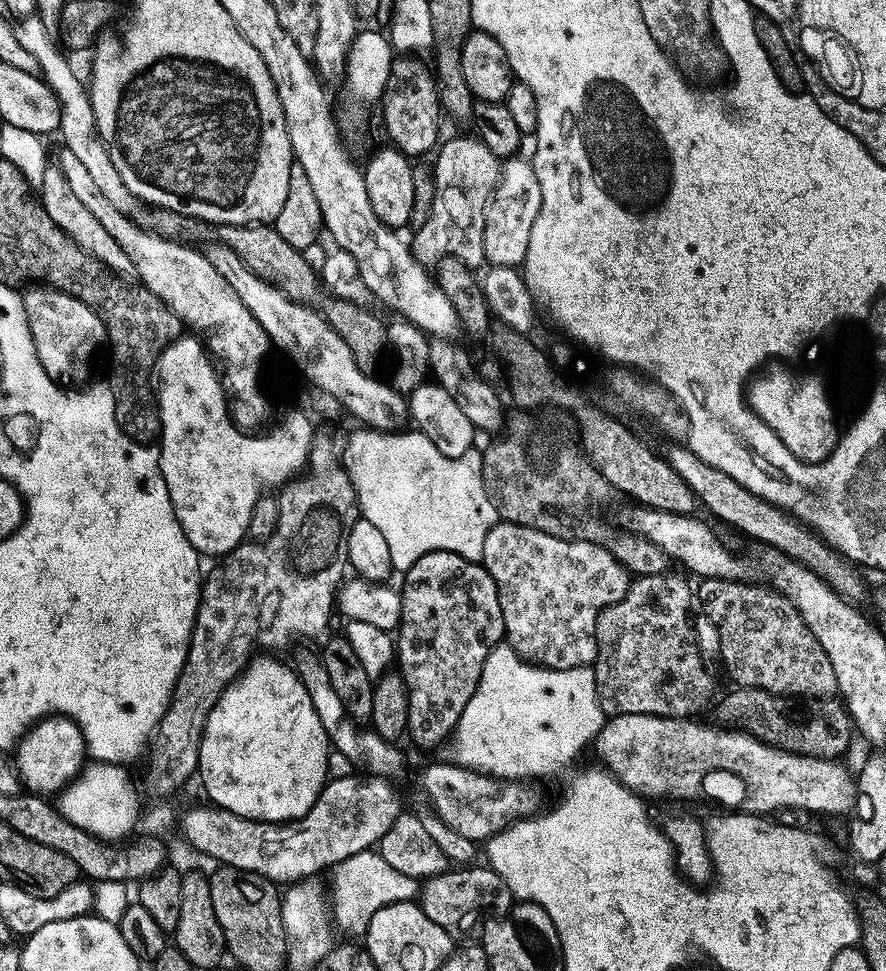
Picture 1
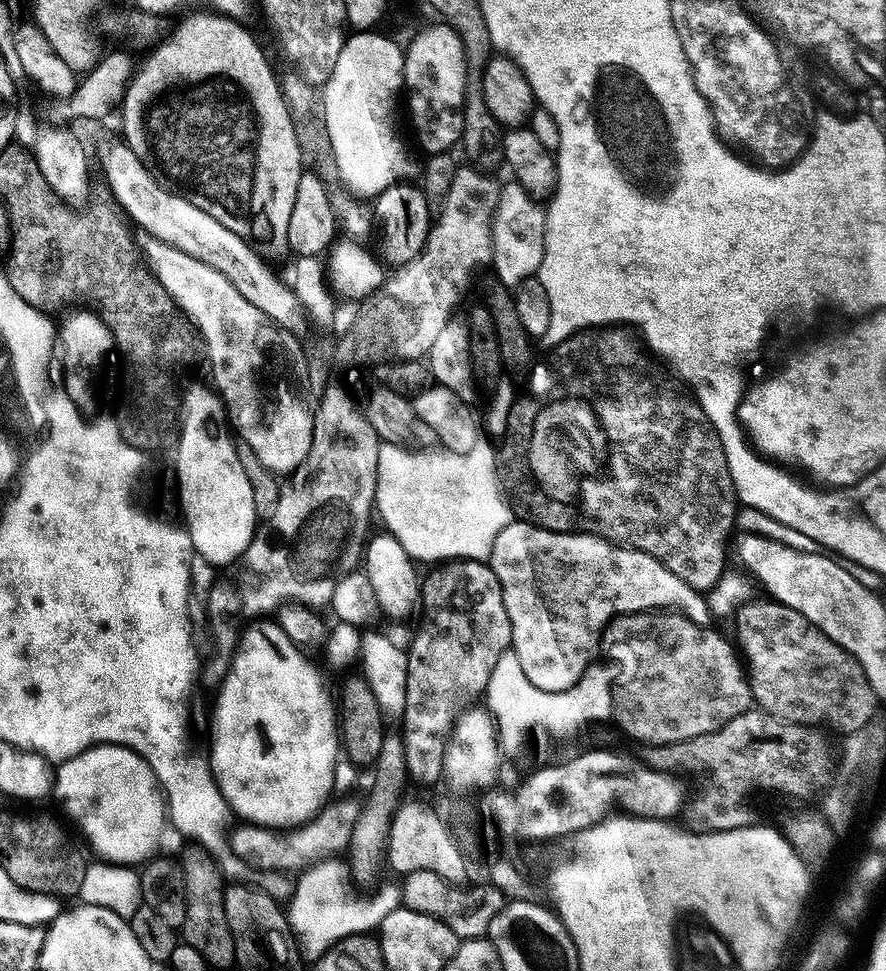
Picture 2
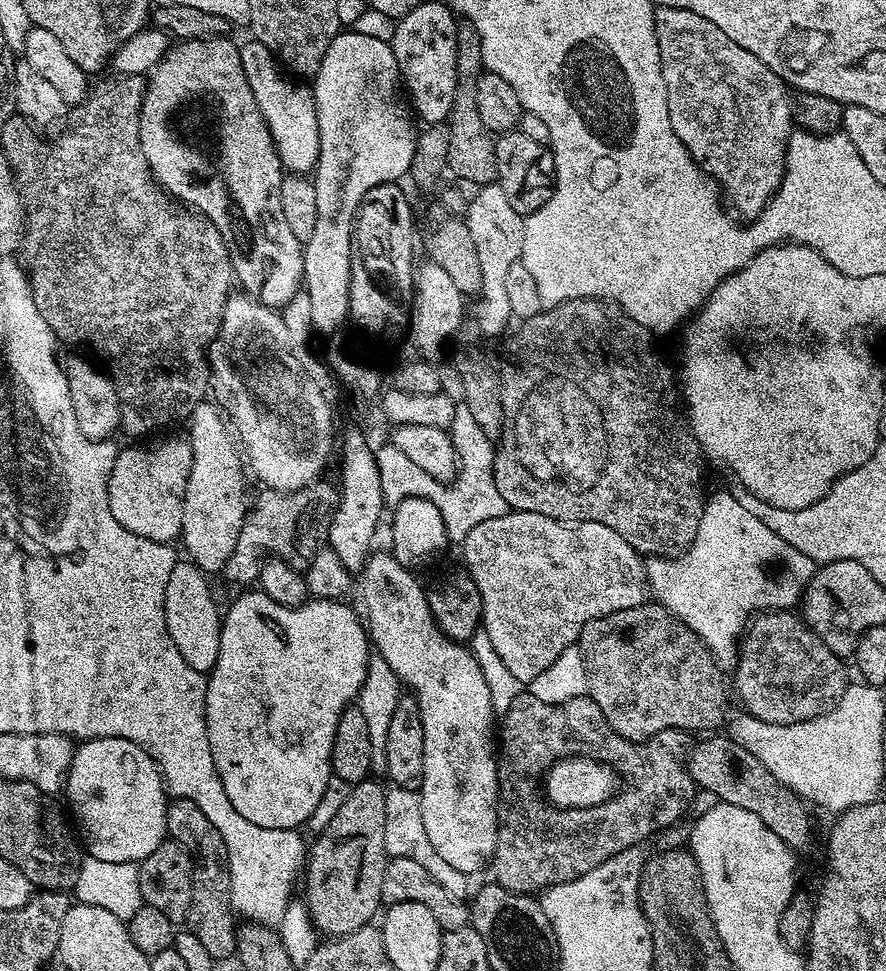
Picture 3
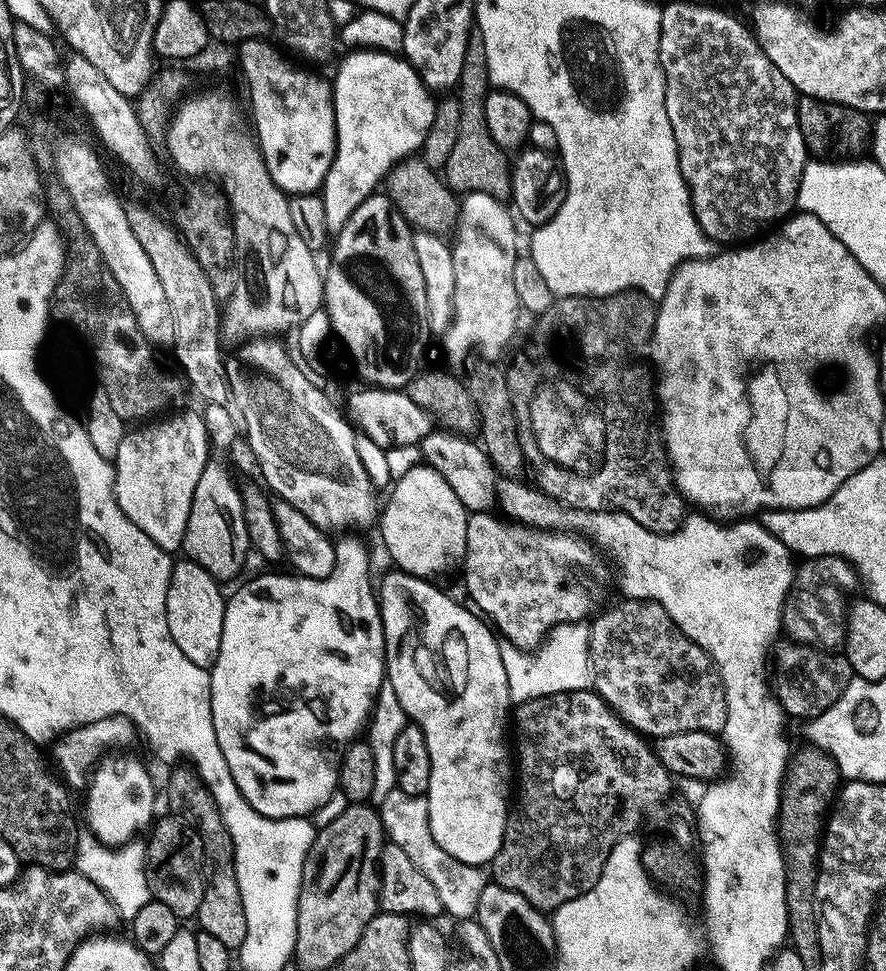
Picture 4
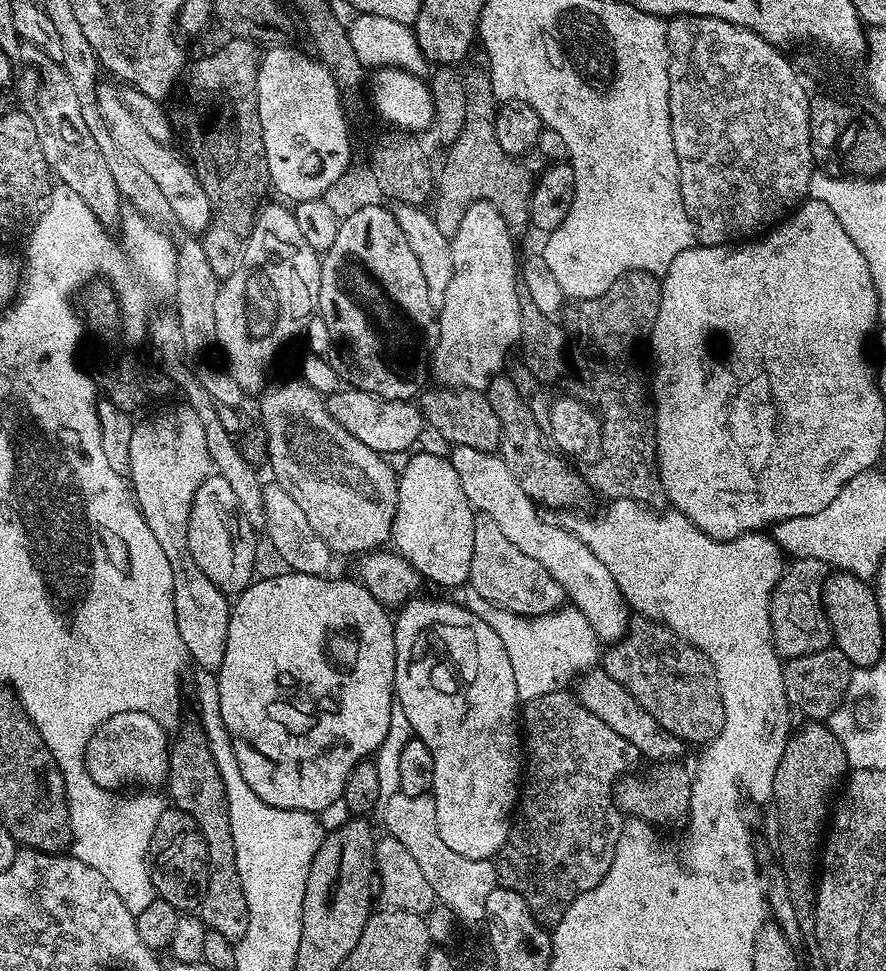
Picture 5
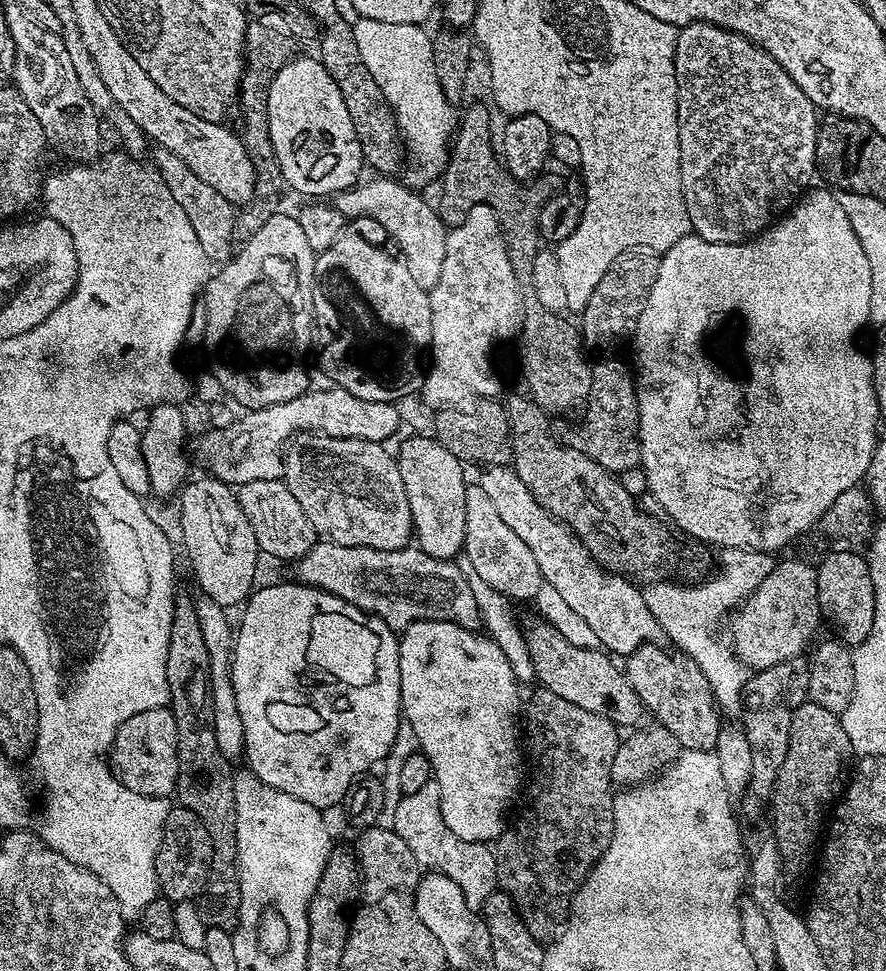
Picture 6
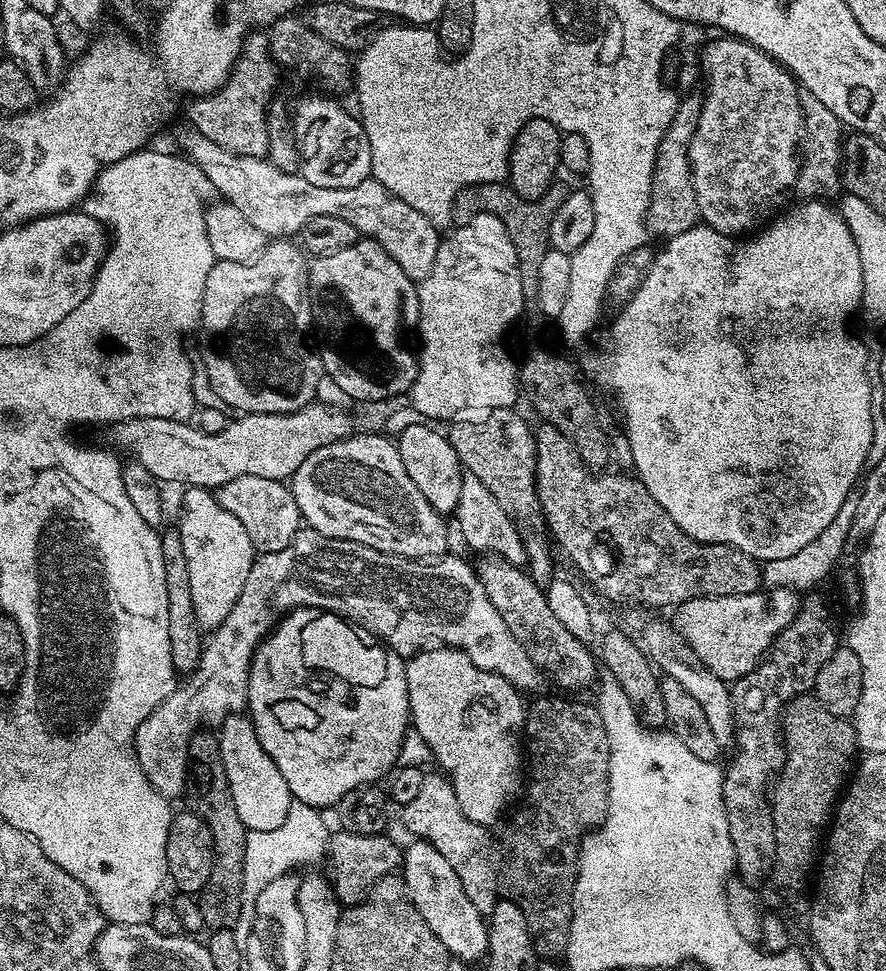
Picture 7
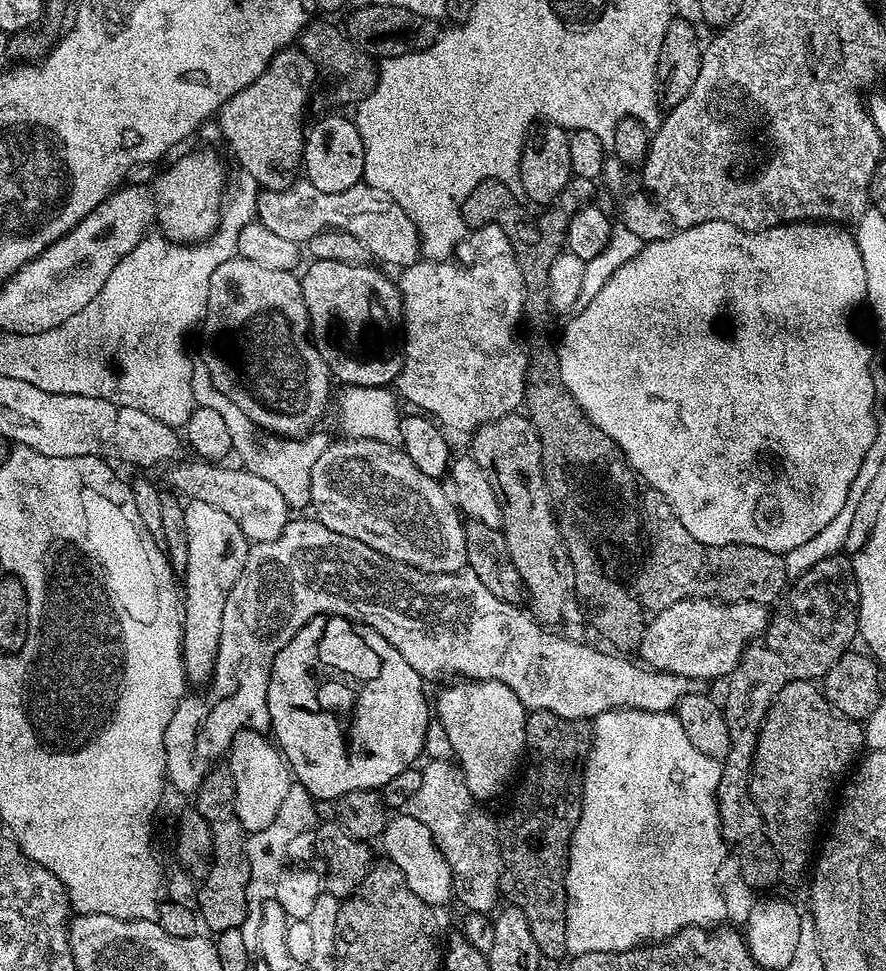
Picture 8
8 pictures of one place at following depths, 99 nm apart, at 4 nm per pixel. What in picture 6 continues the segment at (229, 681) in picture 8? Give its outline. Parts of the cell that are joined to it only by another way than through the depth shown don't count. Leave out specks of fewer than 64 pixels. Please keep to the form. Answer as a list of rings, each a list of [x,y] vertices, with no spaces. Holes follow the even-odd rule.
[[[321,539],[295,561],[294,568],[299,583],[321,588],[330,596],[358,606],[369,616],[386,622],[390,629],[403,630],[419,620],[453,620],[464,628],[475,629],[481,623],[478,602],[474,602],[465,569],[456,564],[451,559],[436,560],[416,546],[379,552]],[[171,707],[135,712],[116,731],[110,749],[110,760],[120,781],[130,790],[143,796],[171,797],[178,778],[178,754],[176,753],[176,727]]]

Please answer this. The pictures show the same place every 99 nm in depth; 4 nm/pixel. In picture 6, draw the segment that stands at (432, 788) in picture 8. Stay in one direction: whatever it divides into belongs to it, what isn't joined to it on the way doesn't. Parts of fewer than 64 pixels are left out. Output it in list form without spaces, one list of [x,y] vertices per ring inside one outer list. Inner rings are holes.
[[[435,779],[426,782],[422,790],[415,791],[409,796],[402,796],[395,811],[393,830],[398,834],[398,838],[402,838],[402,842],[406,842],[406,846],[410,846],[410,851],[414,853],[414,858],[420,863],[421,869],[446,874],[446,878],[450,878],[450,882],[454,882],[458,886],[458,890],[462,890],[462,895],[465,896],[466,902],[472,908],[483,909],[486,898],[490,898],[490,894],[497,891],[492,885],[492,879],[496,877],[495,851],[487,843],[475,844],[458,838],[450,830],[450,826],[446,826],[440,809],[440,791]]]

